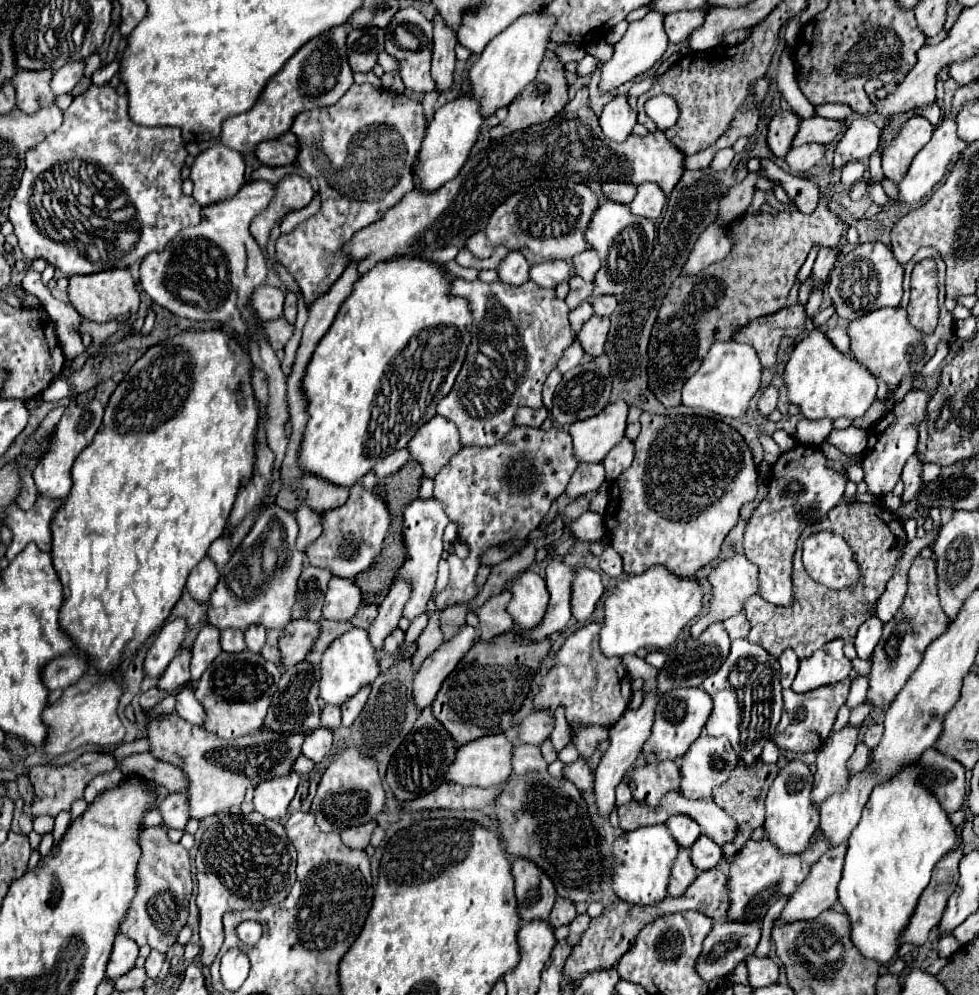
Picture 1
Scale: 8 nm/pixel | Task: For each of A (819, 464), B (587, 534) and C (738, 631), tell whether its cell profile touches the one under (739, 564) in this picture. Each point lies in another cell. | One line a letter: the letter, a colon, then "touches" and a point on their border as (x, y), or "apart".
A: touches (757, 569)
B: apart
C: touches (732, 616)

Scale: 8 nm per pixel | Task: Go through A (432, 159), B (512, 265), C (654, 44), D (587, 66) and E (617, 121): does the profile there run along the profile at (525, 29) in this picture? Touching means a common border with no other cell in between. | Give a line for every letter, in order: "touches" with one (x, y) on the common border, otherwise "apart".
A: touches (479, 103)
B: apart
C: apart
D: apart
E: apart

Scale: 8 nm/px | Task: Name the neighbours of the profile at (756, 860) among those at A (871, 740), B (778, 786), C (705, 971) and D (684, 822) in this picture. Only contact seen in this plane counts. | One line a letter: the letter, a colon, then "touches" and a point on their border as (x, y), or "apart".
A: apart
B: touches (781, 850)
C: touches (742, 921)
D: apart

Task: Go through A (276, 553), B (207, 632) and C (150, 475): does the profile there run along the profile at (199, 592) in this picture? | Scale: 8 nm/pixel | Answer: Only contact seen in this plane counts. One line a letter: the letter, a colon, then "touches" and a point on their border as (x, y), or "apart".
A: touches (214, 587)
B: apart
C: touches (190, 572)

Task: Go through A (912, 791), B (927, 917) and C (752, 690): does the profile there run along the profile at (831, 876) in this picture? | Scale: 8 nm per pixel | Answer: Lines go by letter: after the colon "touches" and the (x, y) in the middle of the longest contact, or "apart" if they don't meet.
A: touches (841, 872)
B: apart
C: apart

